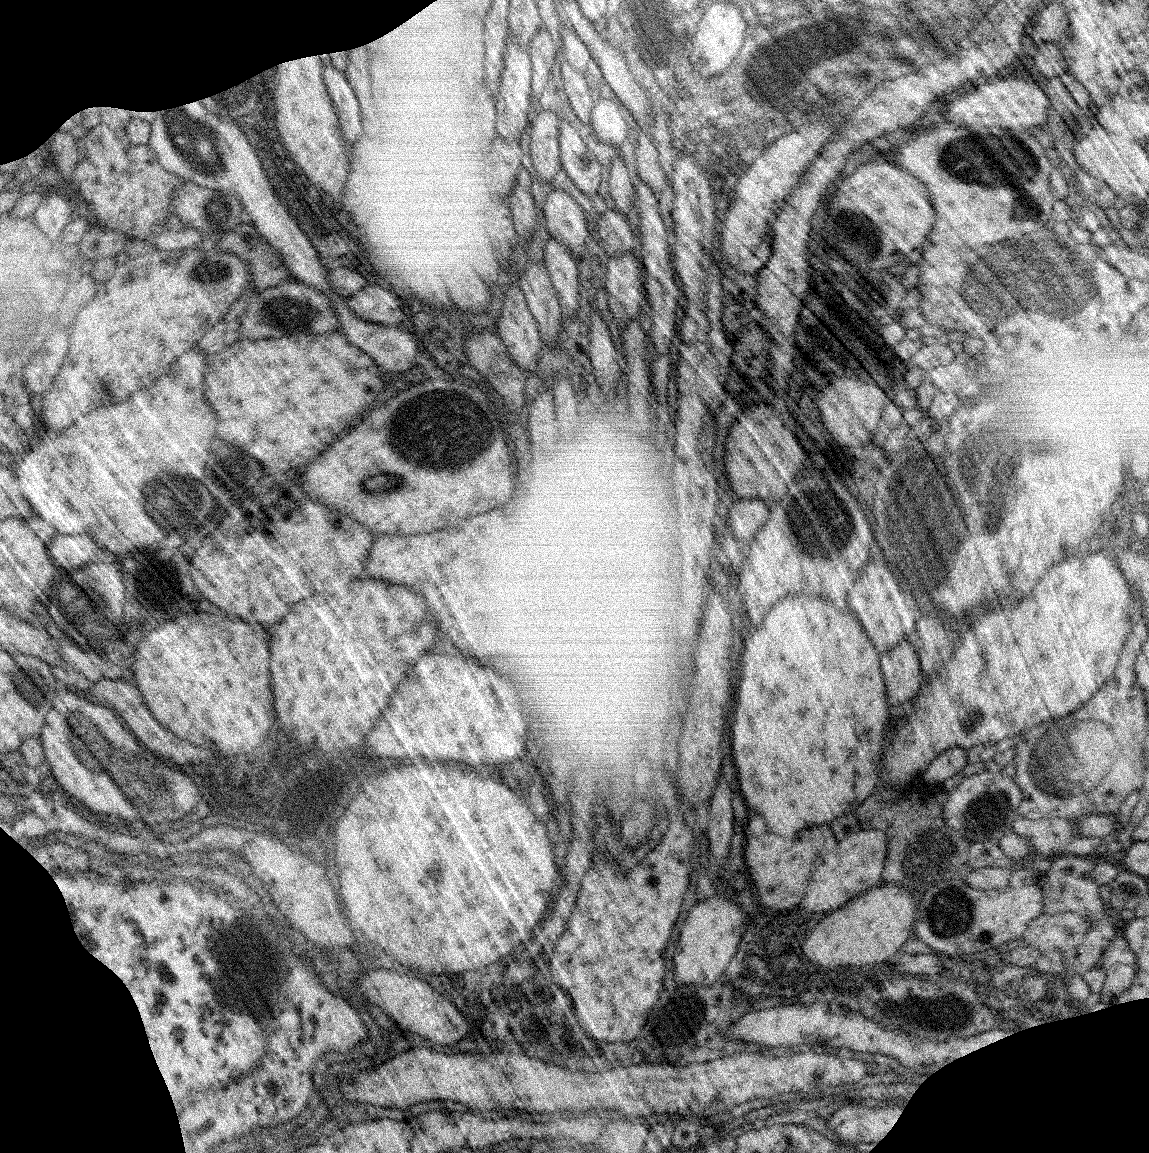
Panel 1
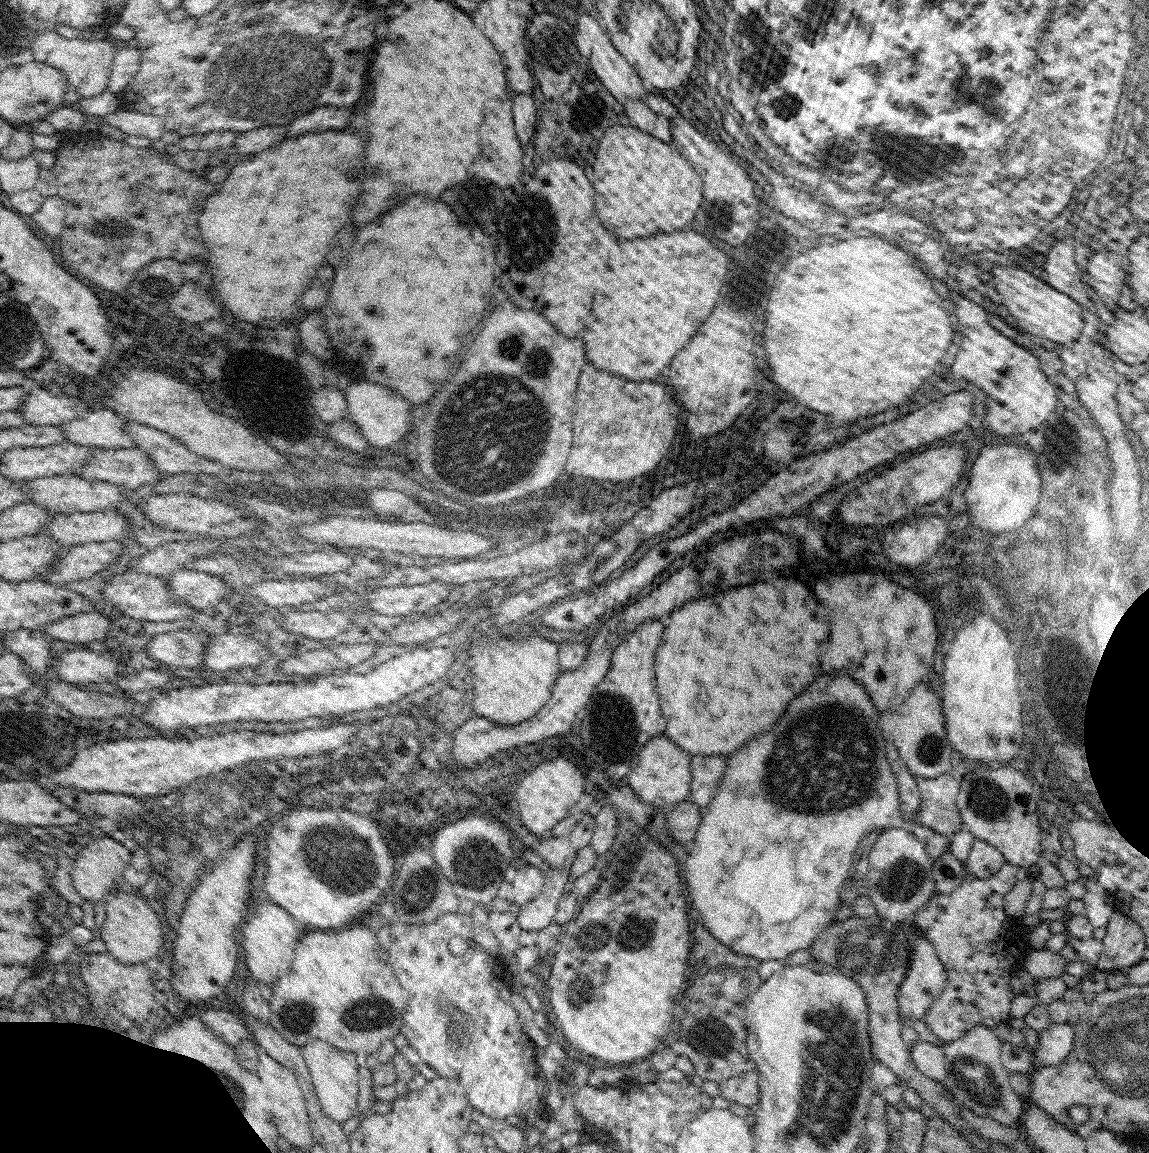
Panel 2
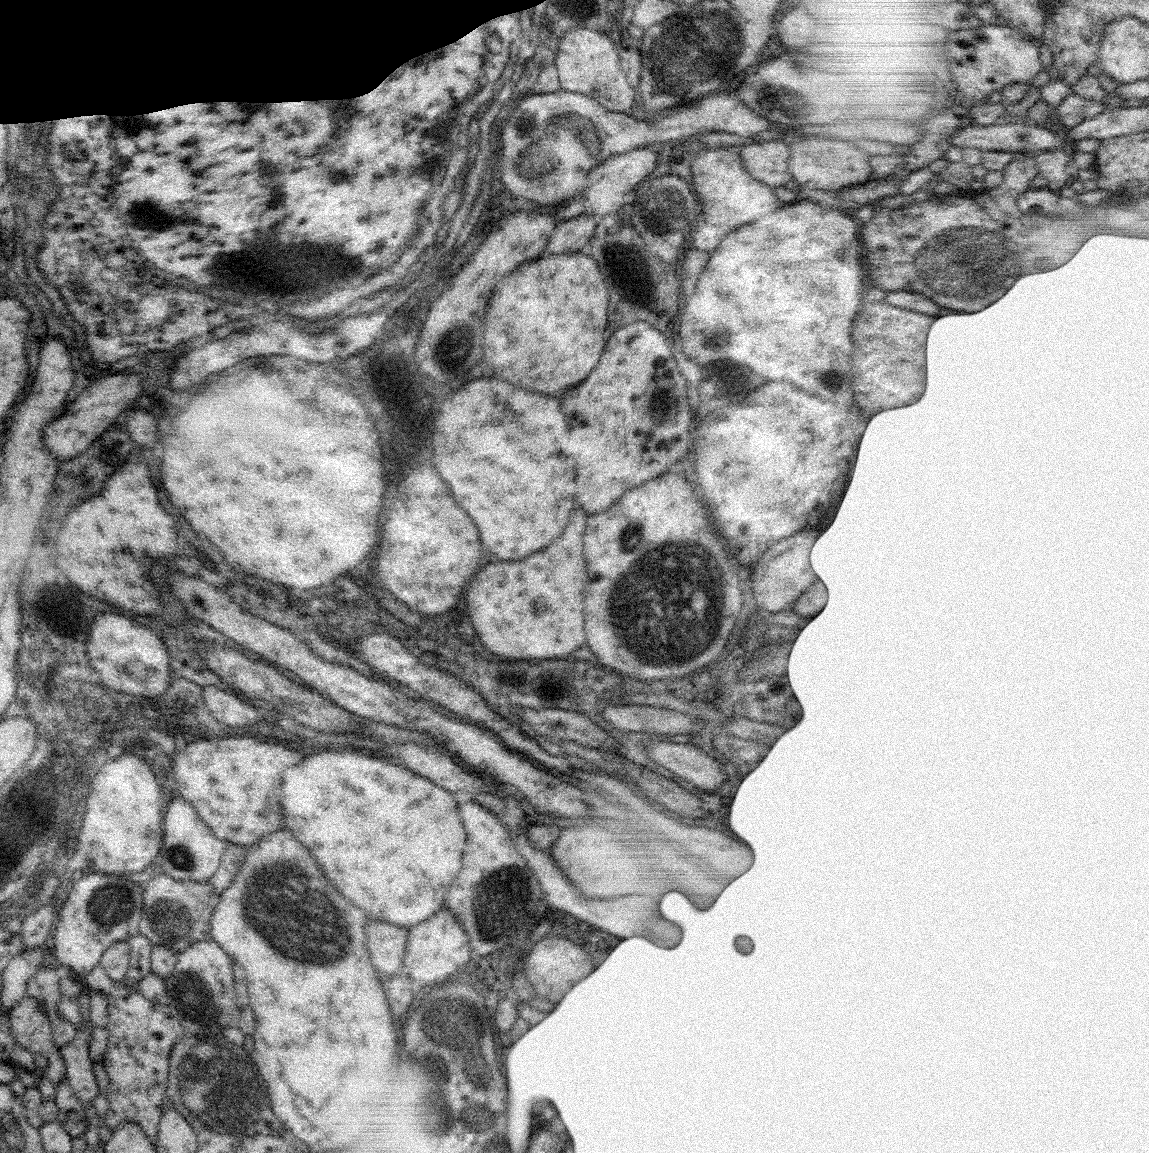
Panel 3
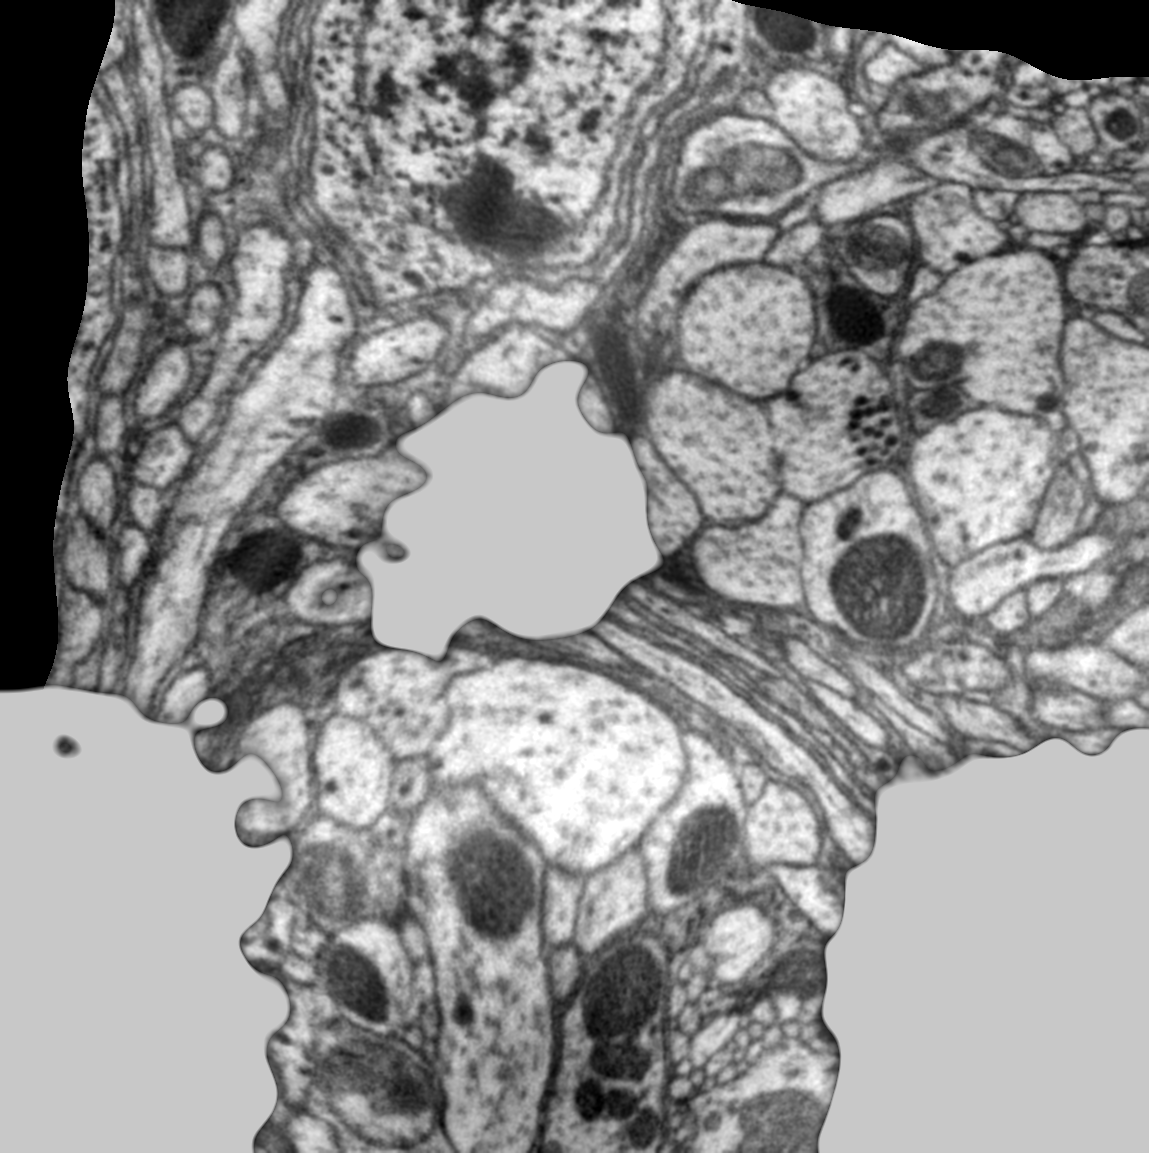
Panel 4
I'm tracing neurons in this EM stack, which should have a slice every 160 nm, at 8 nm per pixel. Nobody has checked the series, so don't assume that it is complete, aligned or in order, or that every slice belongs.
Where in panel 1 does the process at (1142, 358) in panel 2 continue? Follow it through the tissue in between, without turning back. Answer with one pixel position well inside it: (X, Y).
(623, 1138)

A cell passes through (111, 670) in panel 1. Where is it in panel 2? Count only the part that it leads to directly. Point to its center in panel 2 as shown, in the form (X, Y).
(639, 116)

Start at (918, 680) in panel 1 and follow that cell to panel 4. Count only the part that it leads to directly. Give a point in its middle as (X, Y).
(560, 901)

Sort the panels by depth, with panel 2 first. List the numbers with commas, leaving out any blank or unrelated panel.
2, 3, 4, 1

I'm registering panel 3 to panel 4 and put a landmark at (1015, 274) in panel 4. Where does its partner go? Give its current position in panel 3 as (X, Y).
(794, 242)

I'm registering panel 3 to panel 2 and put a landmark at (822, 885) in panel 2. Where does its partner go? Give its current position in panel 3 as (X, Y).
(271, 1030)

